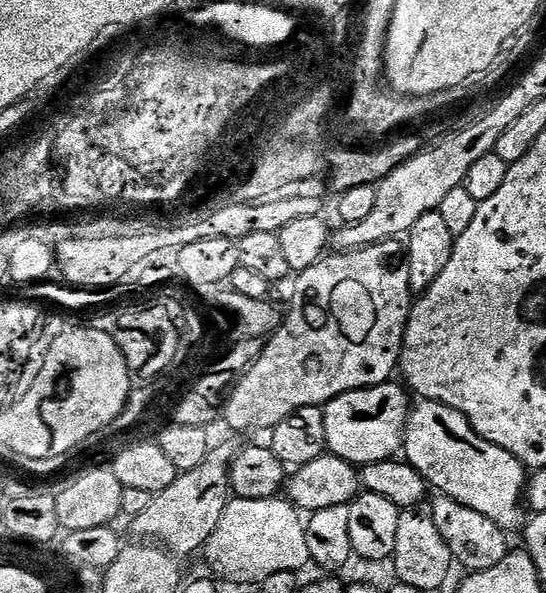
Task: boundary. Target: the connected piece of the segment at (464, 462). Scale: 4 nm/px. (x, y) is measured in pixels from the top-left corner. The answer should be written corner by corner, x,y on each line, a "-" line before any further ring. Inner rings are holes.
420,400
412,408
405,430
405,460
414,467
432,490
451,497
480,515
493,519
504,531
524,520
519,500
525,497
529,473
509,451
489,443
453,407
439,401

